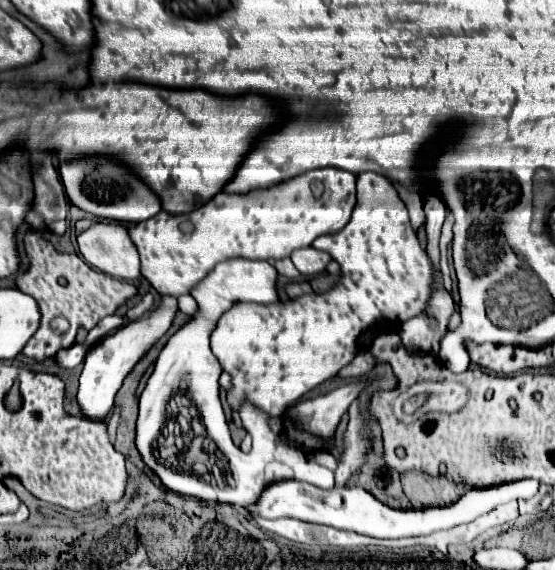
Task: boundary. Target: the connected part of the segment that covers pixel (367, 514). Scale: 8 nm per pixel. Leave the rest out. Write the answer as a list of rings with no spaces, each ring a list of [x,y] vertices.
[[[285,479],[271,483],[259,495],[259,499],[245,507],[249,515],[257,515],[263,519],[279,519],[279,517],[293,517],[307,523],[329,525],[345,531],[355,531],[361,535],[377,537],[377,539],[401,539],[401,537],[417,537],[417,535],[431,535],[441,529],[451,529],[461,523],[469,523],[479,515],[497,507],[497,503],[507,503],[511,499],[529,499],[537,493],[539,483],[533,479],[519,479],[489,487],[471,487],[467,493],[449,507],[427,507],[427,509],[391,509],[371,497],[369,491],[363,487],[333,487],[333,489],[319,489],[311,483],[301,483],[295,479]]]

